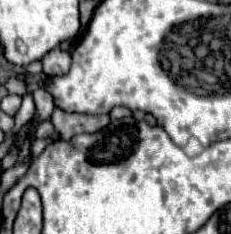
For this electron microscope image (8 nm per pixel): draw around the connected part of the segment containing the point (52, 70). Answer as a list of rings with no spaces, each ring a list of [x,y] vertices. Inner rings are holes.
[[[55,48],[55,50],[51,50],[41,62],[43,62],[43,72],[45,72],[45,76],[61,76],[61,74],[69,72],[71,56],[69,56],[69,52],[63,52],[63,50]]]

